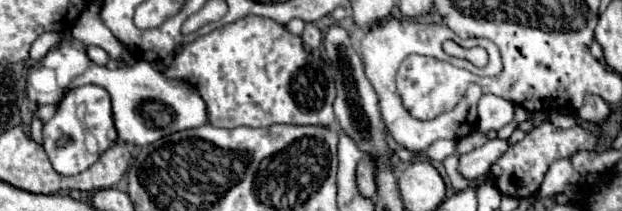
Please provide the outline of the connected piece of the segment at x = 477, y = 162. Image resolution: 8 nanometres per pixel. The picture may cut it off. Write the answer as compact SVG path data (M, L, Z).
M491 139L487 141L483 147L473 149L471 153L459 155L459 173L467 179L473 181L477 177L481 177L483 173L487 173L491 169L491 165L507 151L507 141L501 139Z

